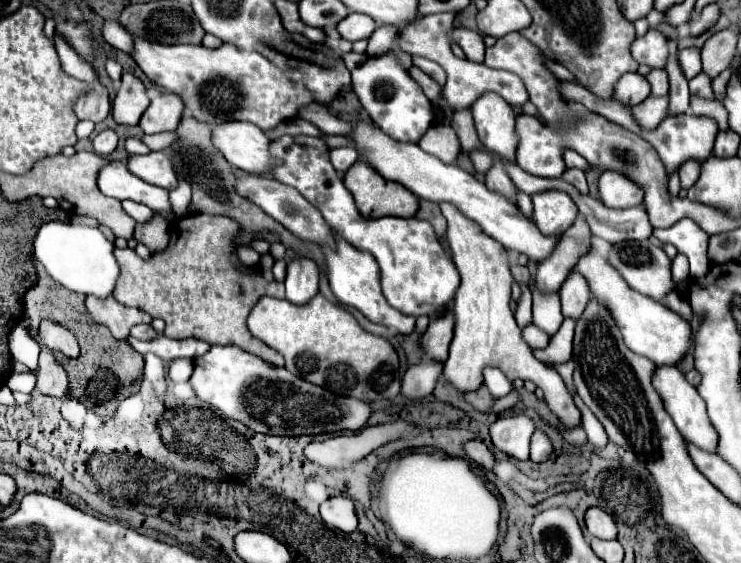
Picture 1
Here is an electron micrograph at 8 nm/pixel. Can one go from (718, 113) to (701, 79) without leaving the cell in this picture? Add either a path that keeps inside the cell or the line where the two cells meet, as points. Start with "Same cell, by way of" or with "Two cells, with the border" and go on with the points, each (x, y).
Two cells, with the border (690, 96), (706, 98), (706, 100), (712, 100), (712, 98), (714, 98)

